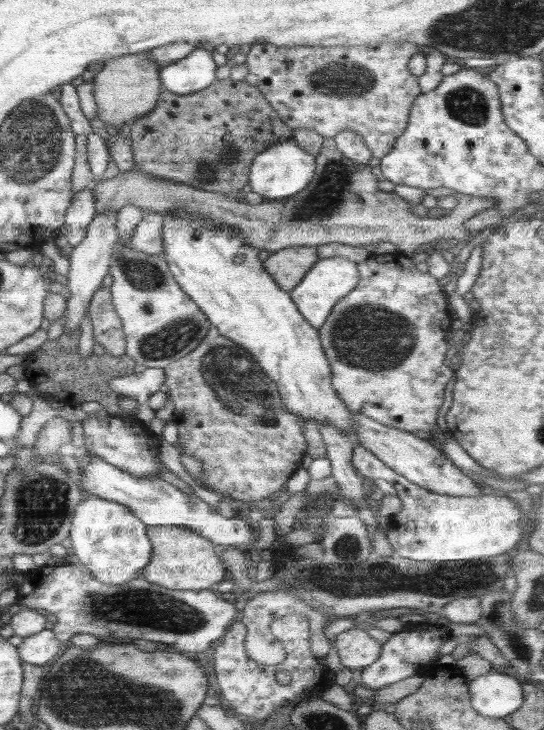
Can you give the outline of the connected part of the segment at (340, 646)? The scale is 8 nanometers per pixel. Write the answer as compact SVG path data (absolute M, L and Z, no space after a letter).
M362 628L346 630L336 638L336 652L343 667L363 669L376 662L382 645Z

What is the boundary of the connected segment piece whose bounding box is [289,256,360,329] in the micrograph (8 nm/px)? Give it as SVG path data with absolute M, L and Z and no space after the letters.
M342 256L320 258L289 293L300 314L314 328L319 329L326 322L334 305L340 301L340 298L352 292L358 282L360 282L360 273L357 269L357 262Z

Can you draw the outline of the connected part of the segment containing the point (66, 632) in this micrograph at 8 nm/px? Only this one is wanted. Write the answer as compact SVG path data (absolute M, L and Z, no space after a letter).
M80 562L77 564L62 566L44 566L30 570L23 576L18 590L17 608L25 608L32 611L52 613L56 617L56 625L51 631L62 642L63 647L70 644L70 638L74 634L92 634L98 639L110 635L114 640L119 638L144 638L152 642L162 642L174 646L178 653L192 655L194 653L206 658L211 649L226 634L234 617L236 606L227 600L220 598L220 594L211 588L206 590L173 590L154 586L146 580L133 579L125 584L105 584L99 582Z

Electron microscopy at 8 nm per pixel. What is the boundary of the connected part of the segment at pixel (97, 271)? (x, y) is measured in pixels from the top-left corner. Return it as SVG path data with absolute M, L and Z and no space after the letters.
M109 210L109 212L99 212L90 222L86 236L78 246L73 247L73 251L69 255L69 271L67 274L67 286L70 290L70 296L67 298L67 307L65 310L66 320L64 321L64 330L75 330L82 325L82 319L89 308L93 294L100 288L102 280L109 273L112 261L112 253L118 247L118 231L117 212Z

